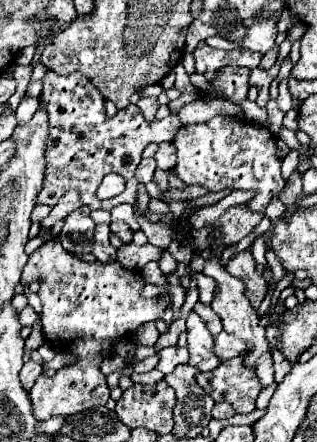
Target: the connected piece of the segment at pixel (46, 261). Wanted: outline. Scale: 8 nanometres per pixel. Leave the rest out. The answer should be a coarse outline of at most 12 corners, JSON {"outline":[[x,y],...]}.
{"outline":[[46,241],[41,324],[77,356],[30,391],[35,420],[105,406],[101,360],[169,302],[141,272]]}

